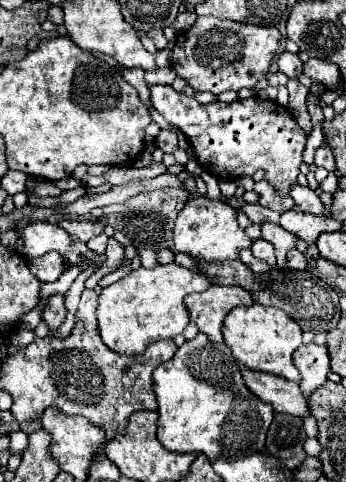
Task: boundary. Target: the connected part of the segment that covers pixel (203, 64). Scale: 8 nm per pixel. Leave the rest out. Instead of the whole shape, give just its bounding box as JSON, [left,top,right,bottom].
[172,17,280,95]

